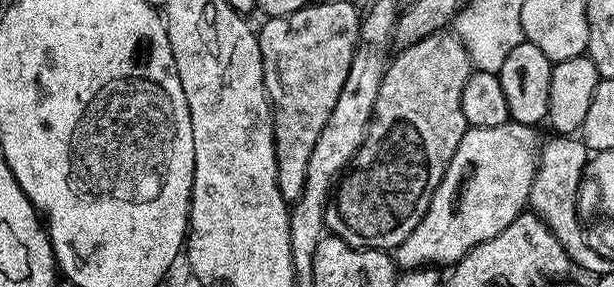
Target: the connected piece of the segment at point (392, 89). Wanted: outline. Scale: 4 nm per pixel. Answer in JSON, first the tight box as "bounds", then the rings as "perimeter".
{"bounds":[324,31,474,251],"perimeter":[[[452,31],[432,33],[426,39],[422,39],[405,49],[400,49],[391,58],[386,75],[382,79],[382,87],[378,87],[378,103],[374,103],[374,115],[366,139],[360,150],[354,155],[350,168],[341,176],[336,188],[333,189],[331,199],[328,200],[324,224],[331,236],[350,243],[350,247],[355,249],[392,251],[402,243],[402,239],[406,239],[406,235],[410,235],[410,231],[414,231],[414,227],[418,227],[418,223],[422,223],[422,215],[426,215],[426,211],[430,207],[430,199],[434,195],[454,151],[458,151],[458,143],[462,143],[462,135],[470,128],[466,123],[466,115],[462,115],[462,87],[466,87],[466,79],[473,71],[474,66],[466,47]]]}

